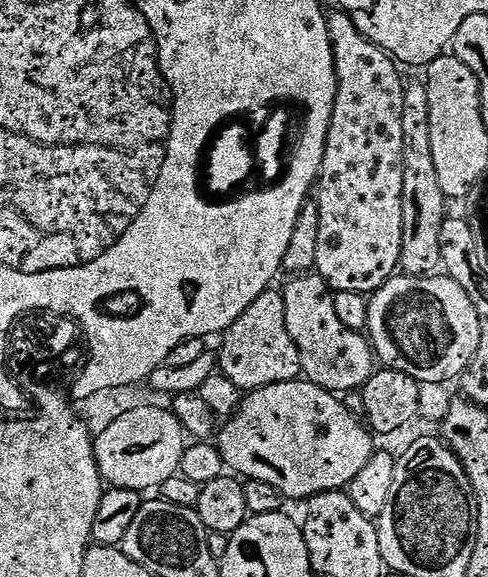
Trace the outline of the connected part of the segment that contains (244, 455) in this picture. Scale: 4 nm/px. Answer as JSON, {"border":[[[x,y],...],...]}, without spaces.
{"border":[[[304,377],[248,392],[241,400],[240,409],[224,420],[222,427],[225,428],[215,439],[226,468],[242,480],[254,479],[275,485],[275,489],[279,489],[289,501],[308,501],[319,493],[348,488],[349,482],[371,461],[375,439],[368,426],[358,416],[357,420],[337,399],[340,398],[334,392],[310,383]]]}

